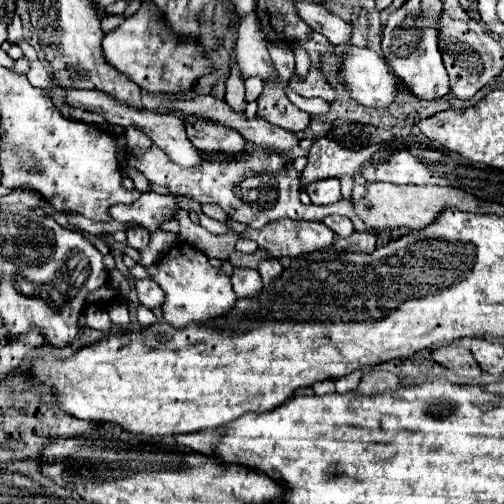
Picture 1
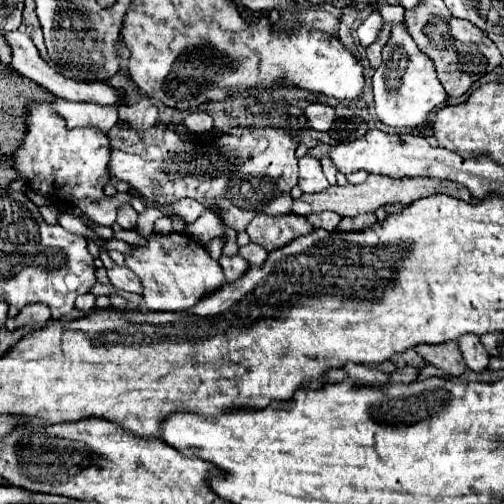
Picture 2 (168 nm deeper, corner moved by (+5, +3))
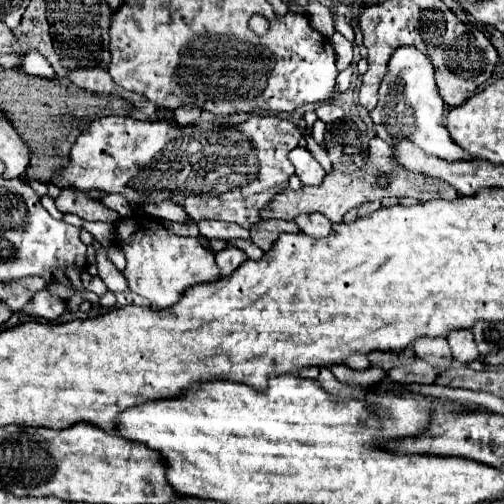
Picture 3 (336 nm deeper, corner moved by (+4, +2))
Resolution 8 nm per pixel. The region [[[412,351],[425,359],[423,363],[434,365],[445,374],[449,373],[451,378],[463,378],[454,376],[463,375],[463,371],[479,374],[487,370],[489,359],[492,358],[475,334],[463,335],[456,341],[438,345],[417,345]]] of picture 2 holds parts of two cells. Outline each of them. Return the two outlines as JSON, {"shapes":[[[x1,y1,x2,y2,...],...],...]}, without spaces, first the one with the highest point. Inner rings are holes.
{"shapes":[[[475,334,463,335,458,339,459,349,471,374,479,374,489,367,492,357,486,352,480,338]],[[458,340,438,345,417,345,412,351,413,353,419,353,425,359,423,363,434,365,434,367,443,370,445,374,449,373,451,378,463,378,454,375,463,375,463,371,465,373,468,371,459,349]]]}

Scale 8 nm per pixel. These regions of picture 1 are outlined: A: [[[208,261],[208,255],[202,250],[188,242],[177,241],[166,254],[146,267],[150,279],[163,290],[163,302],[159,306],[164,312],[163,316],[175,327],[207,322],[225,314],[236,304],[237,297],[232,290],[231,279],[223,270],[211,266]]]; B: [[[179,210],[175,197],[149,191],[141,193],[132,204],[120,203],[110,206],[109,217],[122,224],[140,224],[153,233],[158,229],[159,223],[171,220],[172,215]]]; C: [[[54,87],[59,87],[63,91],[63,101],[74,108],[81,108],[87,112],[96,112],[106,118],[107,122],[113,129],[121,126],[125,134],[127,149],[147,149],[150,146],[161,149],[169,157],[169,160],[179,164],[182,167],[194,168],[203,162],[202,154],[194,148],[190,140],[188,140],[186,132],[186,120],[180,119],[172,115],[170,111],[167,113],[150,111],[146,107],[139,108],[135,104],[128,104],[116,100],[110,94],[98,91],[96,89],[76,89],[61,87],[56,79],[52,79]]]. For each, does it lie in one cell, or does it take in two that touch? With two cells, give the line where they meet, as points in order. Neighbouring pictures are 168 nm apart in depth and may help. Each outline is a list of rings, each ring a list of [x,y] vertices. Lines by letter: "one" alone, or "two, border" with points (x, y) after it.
A: one
B: one
C: two, border (122, 130), (129, 126), (137, 127), (147, 135), (153, 144)

